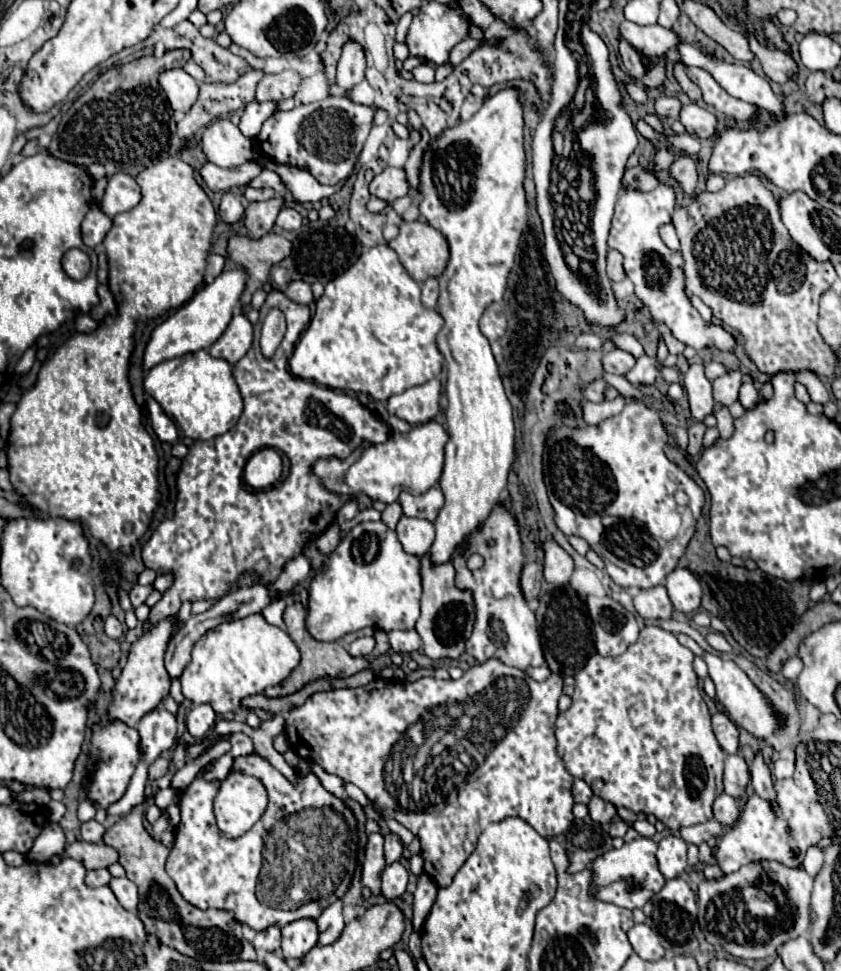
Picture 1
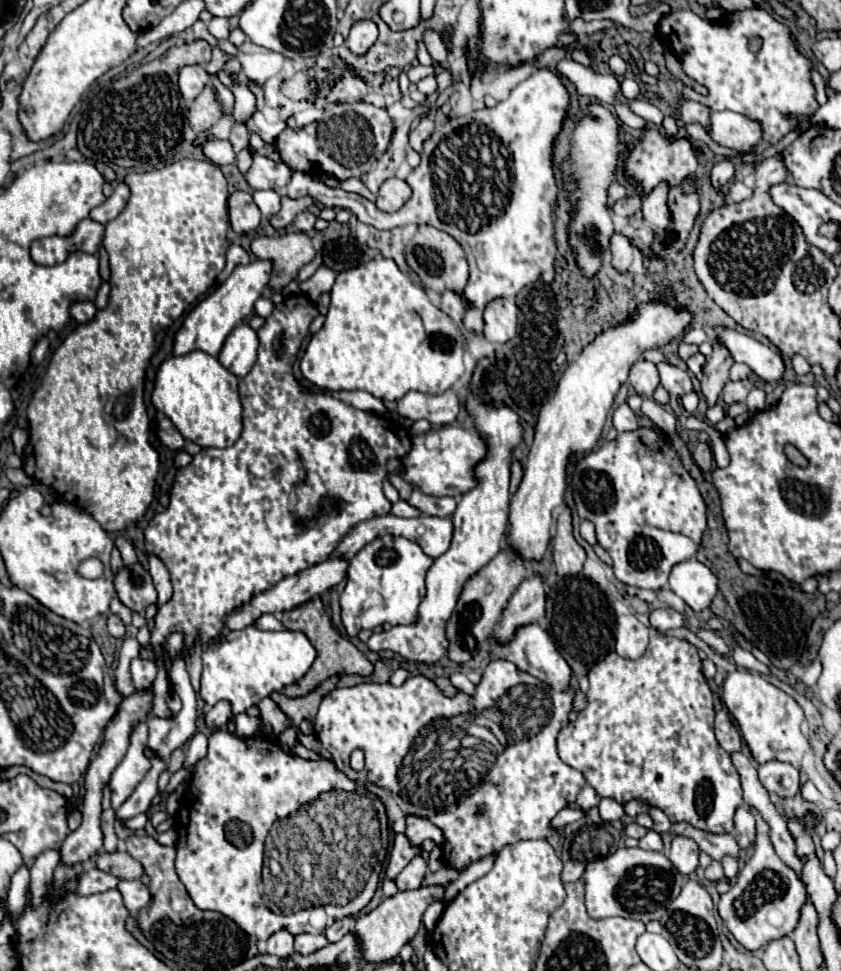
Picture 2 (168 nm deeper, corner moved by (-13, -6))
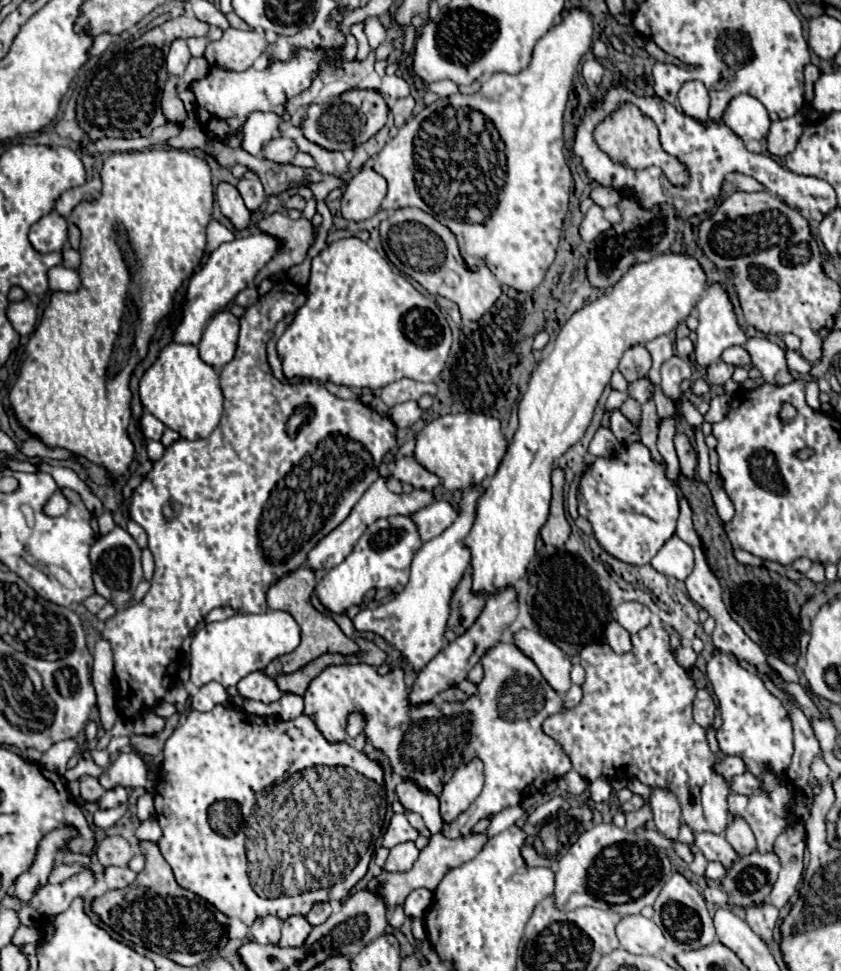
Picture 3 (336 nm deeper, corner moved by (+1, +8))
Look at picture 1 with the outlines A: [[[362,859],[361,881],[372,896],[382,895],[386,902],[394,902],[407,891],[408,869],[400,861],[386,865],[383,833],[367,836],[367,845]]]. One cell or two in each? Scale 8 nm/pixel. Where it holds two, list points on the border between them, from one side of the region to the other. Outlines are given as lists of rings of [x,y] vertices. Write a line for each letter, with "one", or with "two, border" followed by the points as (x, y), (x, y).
A: two, border (386, 865), (381, 872), (381, 894)

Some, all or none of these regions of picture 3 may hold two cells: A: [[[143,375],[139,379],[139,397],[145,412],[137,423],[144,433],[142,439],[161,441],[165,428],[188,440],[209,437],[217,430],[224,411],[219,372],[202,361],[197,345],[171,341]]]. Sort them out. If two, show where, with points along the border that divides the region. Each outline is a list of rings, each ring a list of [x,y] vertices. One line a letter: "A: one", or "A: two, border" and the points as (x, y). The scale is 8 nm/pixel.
A: two, border (145, 412), (149, 411), (165, 427)

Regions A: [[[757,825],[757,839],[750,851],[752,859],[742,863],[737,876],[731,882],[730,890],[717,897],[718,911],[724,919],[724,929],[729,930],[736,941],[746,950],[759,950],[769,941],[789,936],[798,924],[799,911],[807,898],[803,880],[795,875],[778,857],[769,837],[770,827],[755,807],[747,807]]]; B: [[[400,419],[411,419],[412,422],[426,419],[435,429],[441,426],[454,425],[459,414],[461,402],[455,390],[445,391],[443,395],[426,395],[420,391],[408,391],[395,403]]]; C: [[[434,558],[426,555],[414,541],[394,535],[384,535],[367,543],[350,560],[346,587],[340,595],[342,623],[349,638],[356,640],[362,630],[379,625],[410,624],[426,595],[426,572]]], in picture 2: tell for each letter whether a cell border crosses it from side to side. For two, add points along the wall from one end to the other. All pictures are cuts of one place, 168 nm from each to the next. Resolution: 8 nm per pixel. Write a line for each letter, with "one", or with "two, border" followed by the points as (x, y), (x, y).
A: one
B: one
C: one

